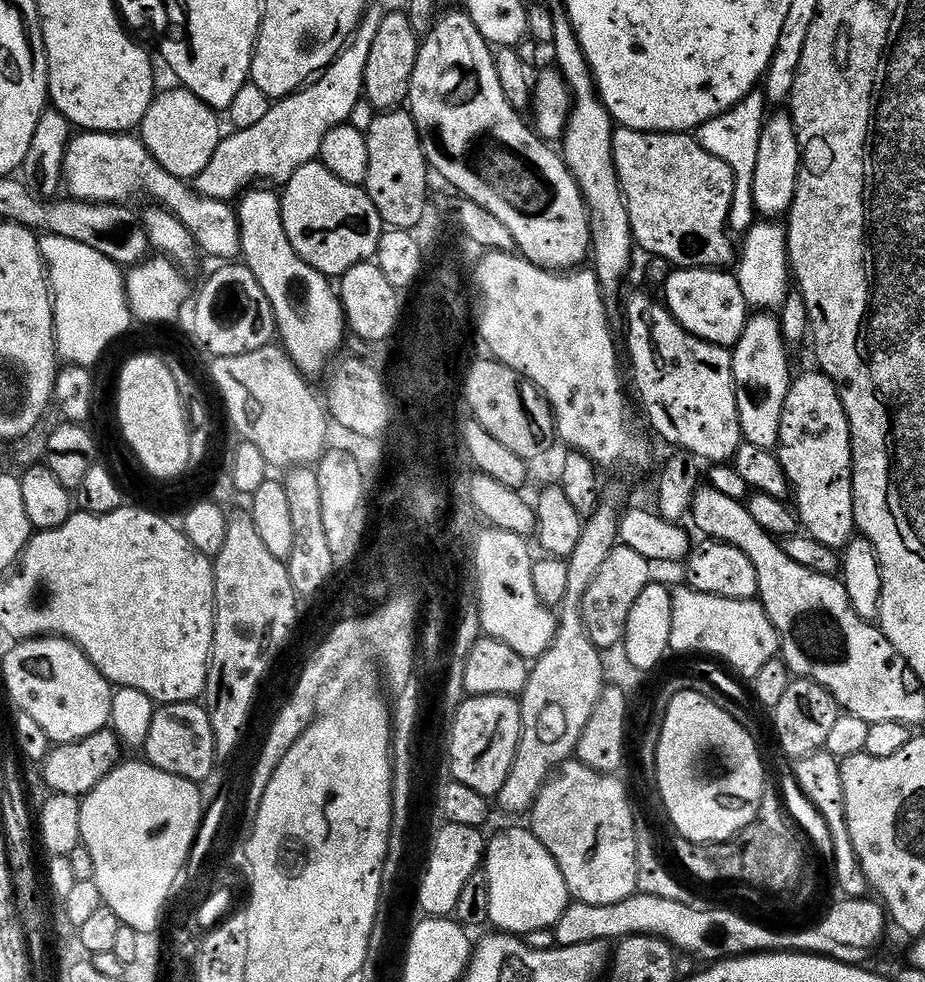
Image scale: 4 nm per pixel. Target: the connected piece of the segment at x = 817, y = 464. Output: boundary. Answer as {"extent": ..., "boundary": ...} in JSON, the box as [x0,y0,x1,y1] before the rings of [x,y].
{"extent":[774,372,854,549],"boundary":[[[800,372],[789,379],[774,451],[788,479],[799,527],[818,542],[842,549],[854,532],[850,428],[836,383],[825,372]]]}

